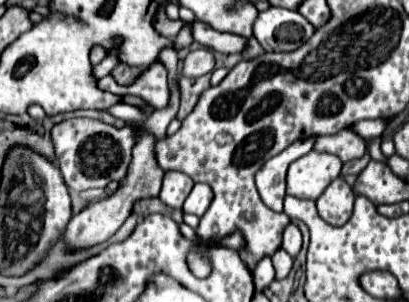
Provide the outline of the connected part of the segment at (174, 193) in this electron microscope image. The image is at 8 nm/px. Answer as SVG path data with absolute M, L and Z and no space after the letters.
M166 172L164 174L164 182L162 182L162 192L160 192L160 200L170 206L170 208L182 208L186 196L190 194L194 182L190 180L190 176L182 174L182 172Z

